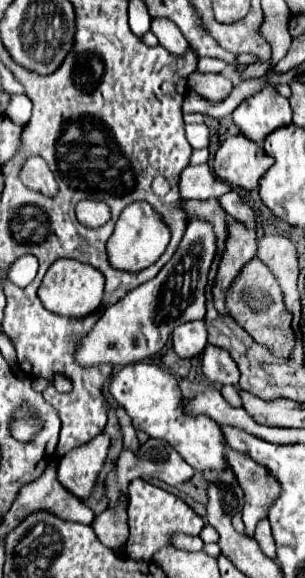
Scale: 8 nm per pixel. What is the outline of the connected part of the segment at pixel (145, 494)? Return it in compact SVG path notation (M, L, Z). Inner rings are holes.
M140 478L134 479L128 486L128 526L129 540L127 540L127 556L135 562L149 562L155 552L165 546L173 546L175 534L189 534L197 536L203 530L203 520L187 506L181 498L161 490Z

